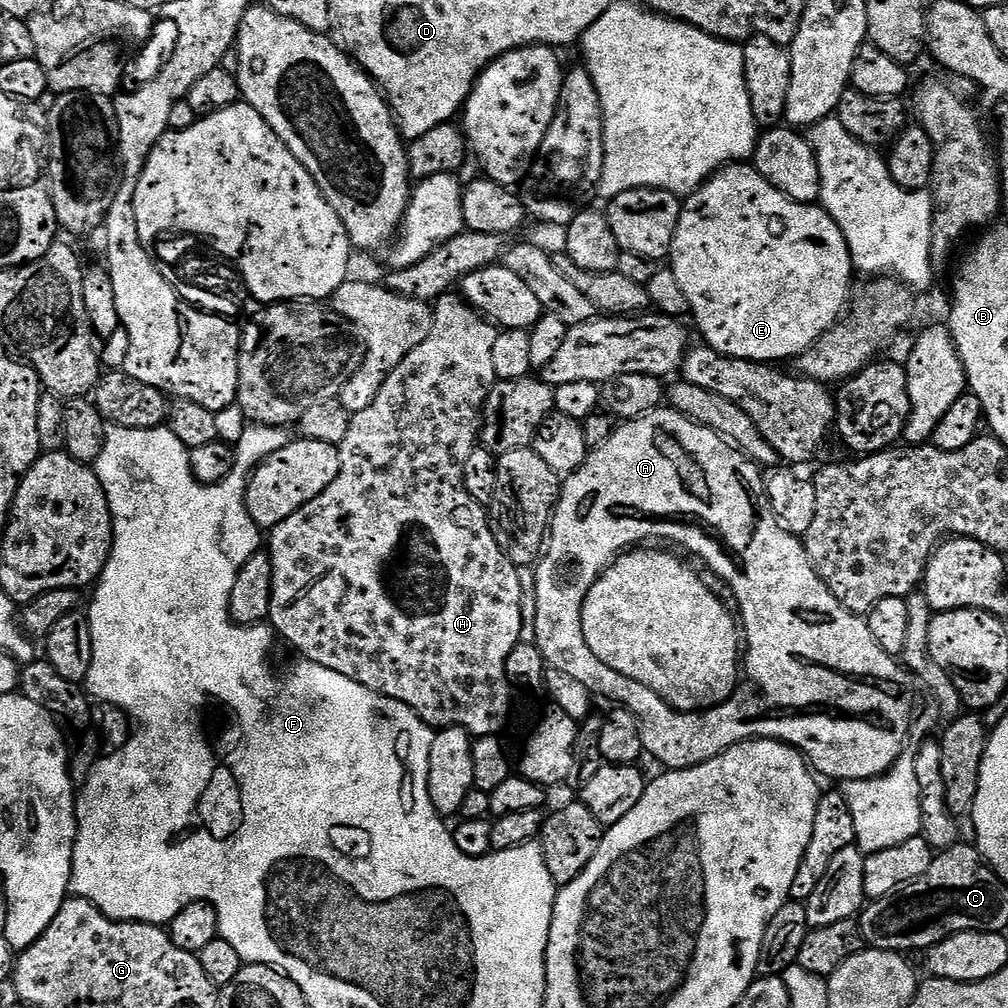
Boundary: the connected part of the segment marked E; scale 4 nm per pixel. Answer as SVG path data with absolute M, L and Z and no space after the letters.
M733 162L720 169L711 180L696 189L687 197L683 205L680 221L676 227L676 237L672 243L670 253L670 267L682 285L686 298L690 305L691 315L696 315L696 324L704 335L703 343L724 356L733 356L739 360L754 360L757 362L780 362L776 360L788 360L800 356L803 352L814 347L820 341L820 337L828 332L836 324L841 316L845 315L850 304L852 292L852 272L854 265L852 255L848 249L846 238L840 227L834 222L834 218L823 207L816 204L803 204L794 202L786 194L782 194L758 170L748 162Z

